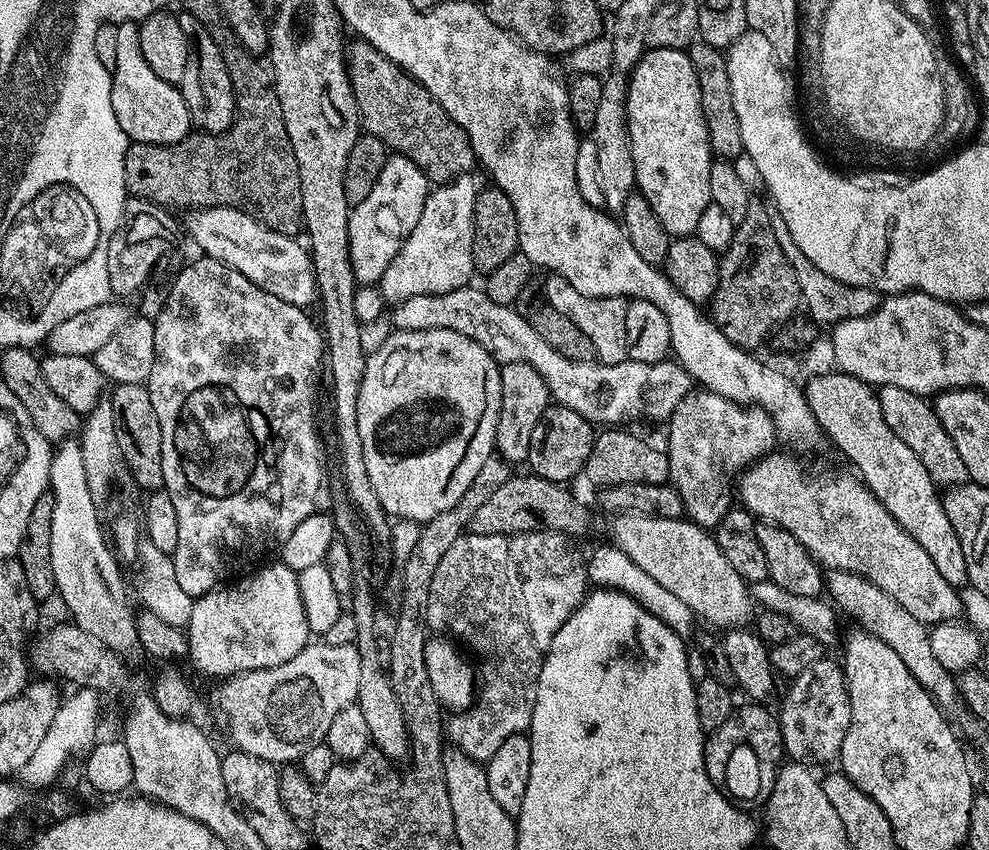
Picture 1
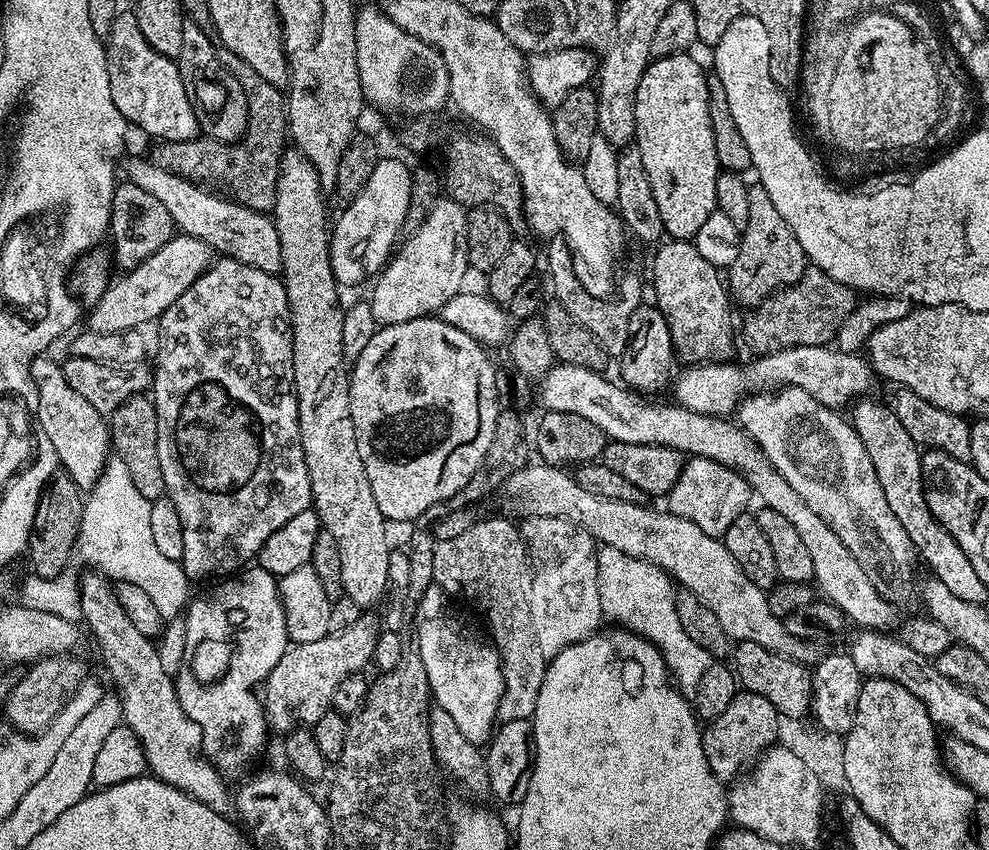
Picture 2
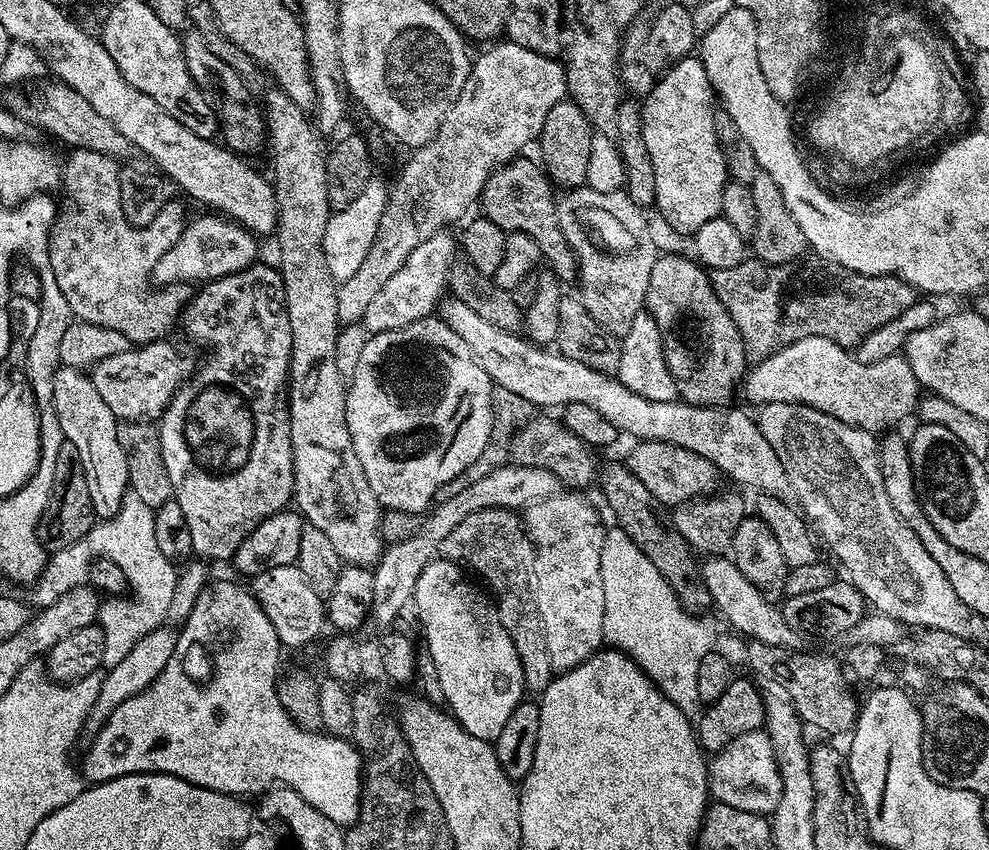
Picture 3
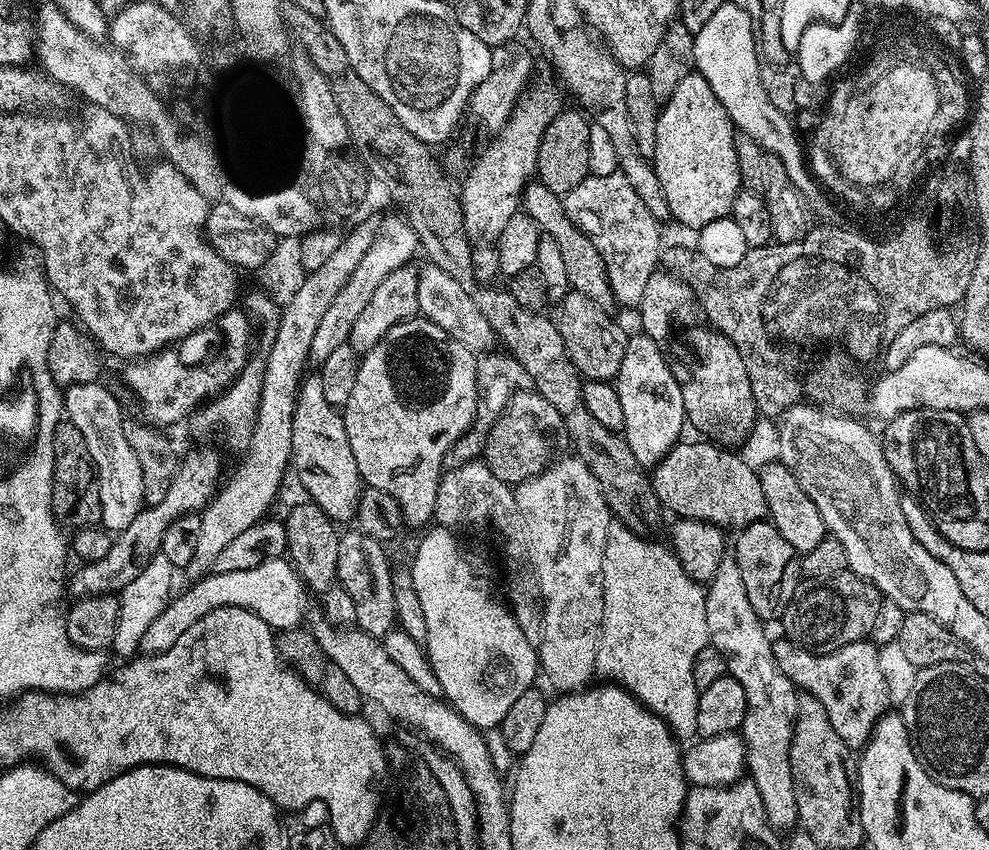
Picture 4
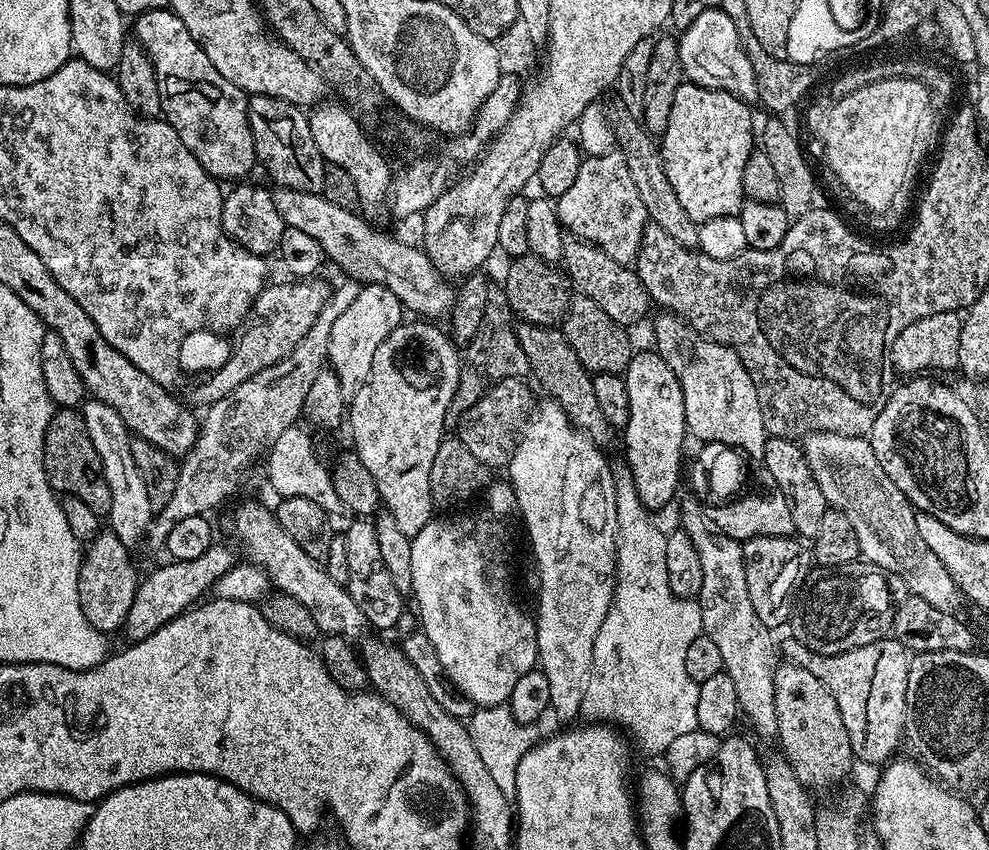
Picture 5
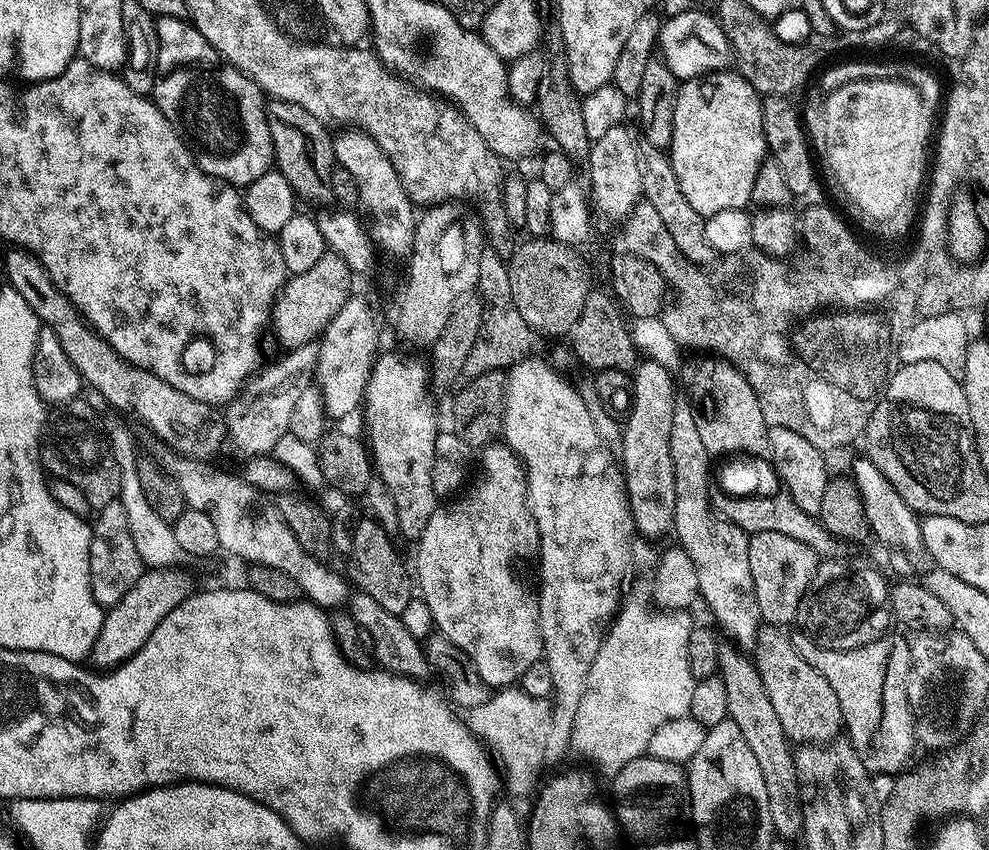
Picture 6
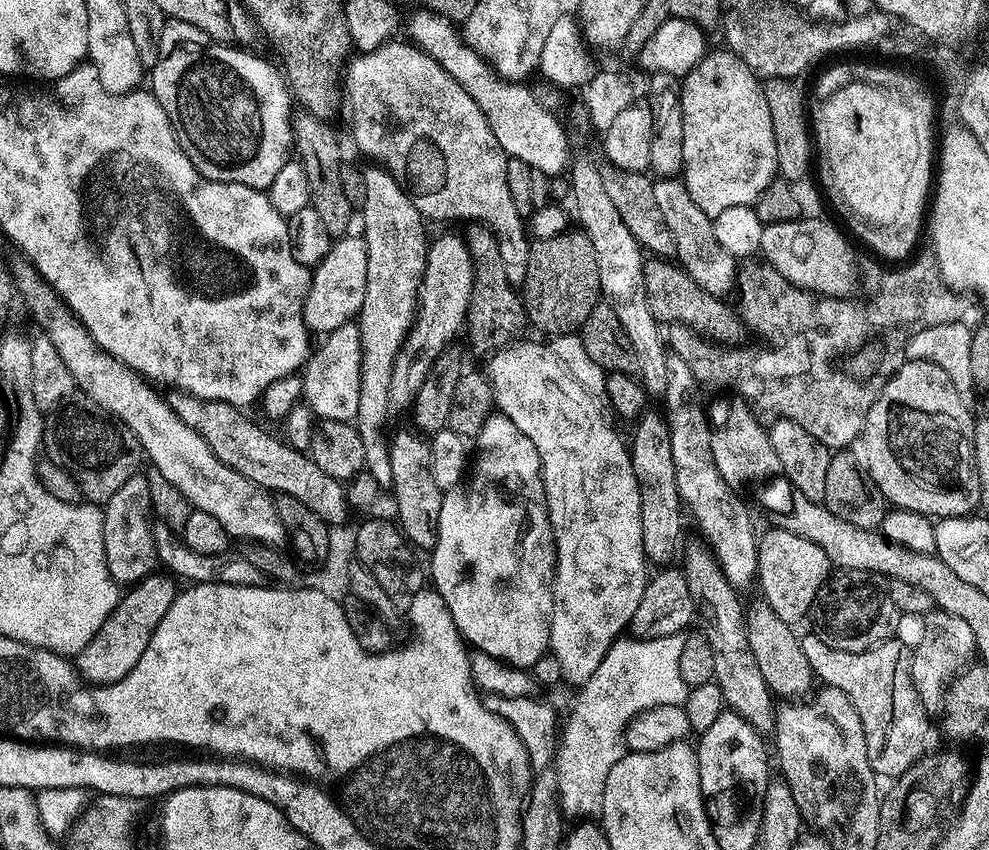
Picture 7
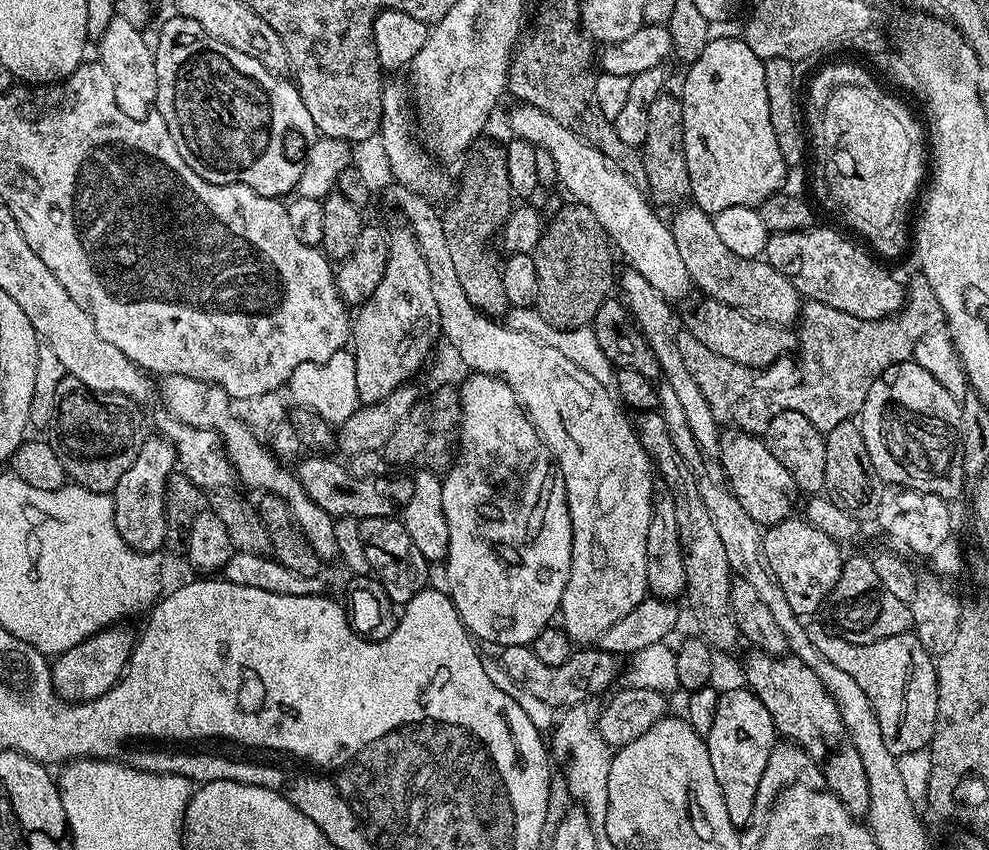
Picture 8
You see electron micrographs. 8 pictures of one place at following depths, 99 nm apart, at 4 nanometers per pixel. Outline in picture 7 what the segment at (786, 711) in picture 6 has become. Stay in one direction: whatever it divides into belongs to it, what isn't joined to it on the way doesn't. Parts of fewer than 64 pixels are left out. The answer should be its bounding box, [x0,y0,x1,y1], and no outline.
[744,598,813,698]

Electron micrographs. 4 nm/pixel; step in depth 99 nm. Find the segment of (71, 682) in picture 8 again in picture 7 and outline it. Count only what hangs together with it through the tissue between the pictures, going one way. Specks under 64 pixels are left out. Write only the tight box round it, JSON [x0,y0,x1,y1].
[74,574,178,686]

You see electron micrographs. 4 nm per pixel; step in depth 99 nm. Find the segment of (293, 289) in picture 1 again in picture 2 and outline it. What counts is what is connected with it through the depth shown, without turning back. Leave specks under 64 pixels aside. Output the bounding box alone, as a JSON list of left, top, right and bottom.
[126,158,282,274]

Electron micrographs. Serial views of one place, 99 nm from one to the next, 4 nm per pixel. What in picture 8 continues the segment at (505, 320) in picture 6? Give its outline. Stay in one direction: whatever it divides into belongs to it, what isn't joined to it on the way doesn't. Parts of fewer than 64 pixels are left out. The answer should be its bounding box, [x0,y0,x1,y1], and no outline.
[442,138,514,318]

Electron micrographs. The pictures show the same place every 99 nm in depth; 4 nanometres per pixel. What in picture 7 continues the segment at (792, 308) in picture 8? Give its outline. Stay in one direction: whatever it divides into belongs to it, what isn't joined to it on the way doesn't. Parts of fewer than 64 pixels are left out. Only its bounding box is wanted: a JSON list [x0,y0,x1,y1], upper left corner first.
[652,178,738,298]

